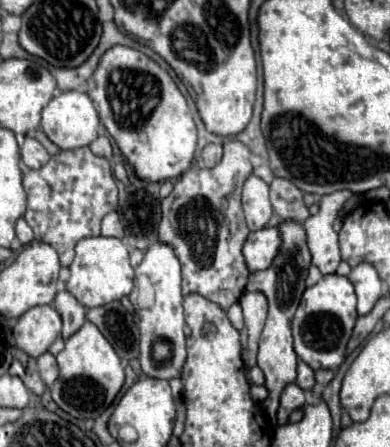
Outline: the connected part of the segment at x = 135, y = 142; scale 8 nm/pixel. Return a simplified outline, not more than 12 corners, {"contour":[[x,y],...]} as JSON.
{"contour":[[110,47],[88,87],[138,179],[190,167],[196,123],[156,61]]}

